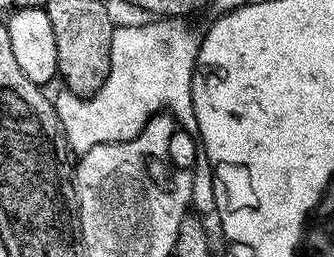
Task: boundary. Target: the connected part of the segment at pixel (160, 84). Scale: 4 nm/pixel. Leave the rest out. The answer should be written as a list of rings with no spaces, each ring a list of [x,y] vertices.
[[[160,19],[157,25],[124,25],[113,28],[110,51],[110,75],[97,93],[79,97],[60,91],[54,104],[62,119],[69,150],[83,155],[99,145],[134,139],[149,117],[157,116],[165,105],[179,128],[195,130],[192,106],[192,74],[196,68],[198,37],[180,19]]]

